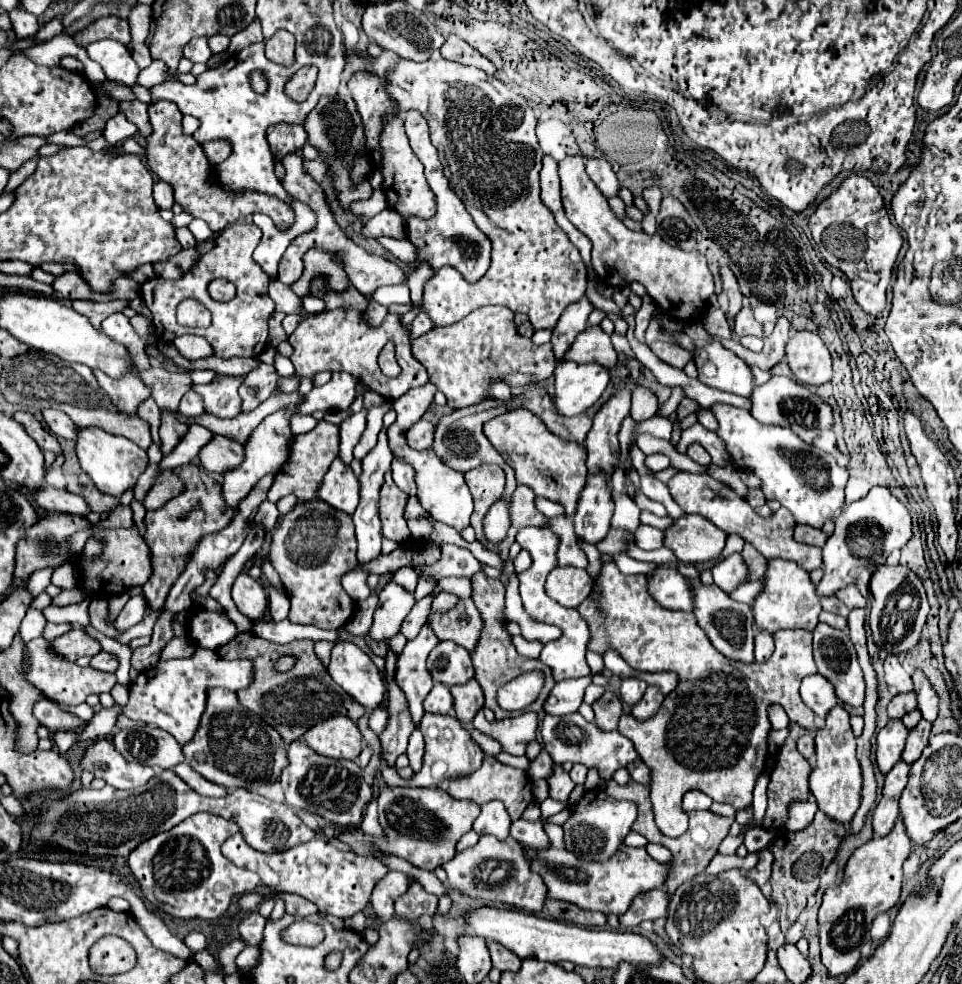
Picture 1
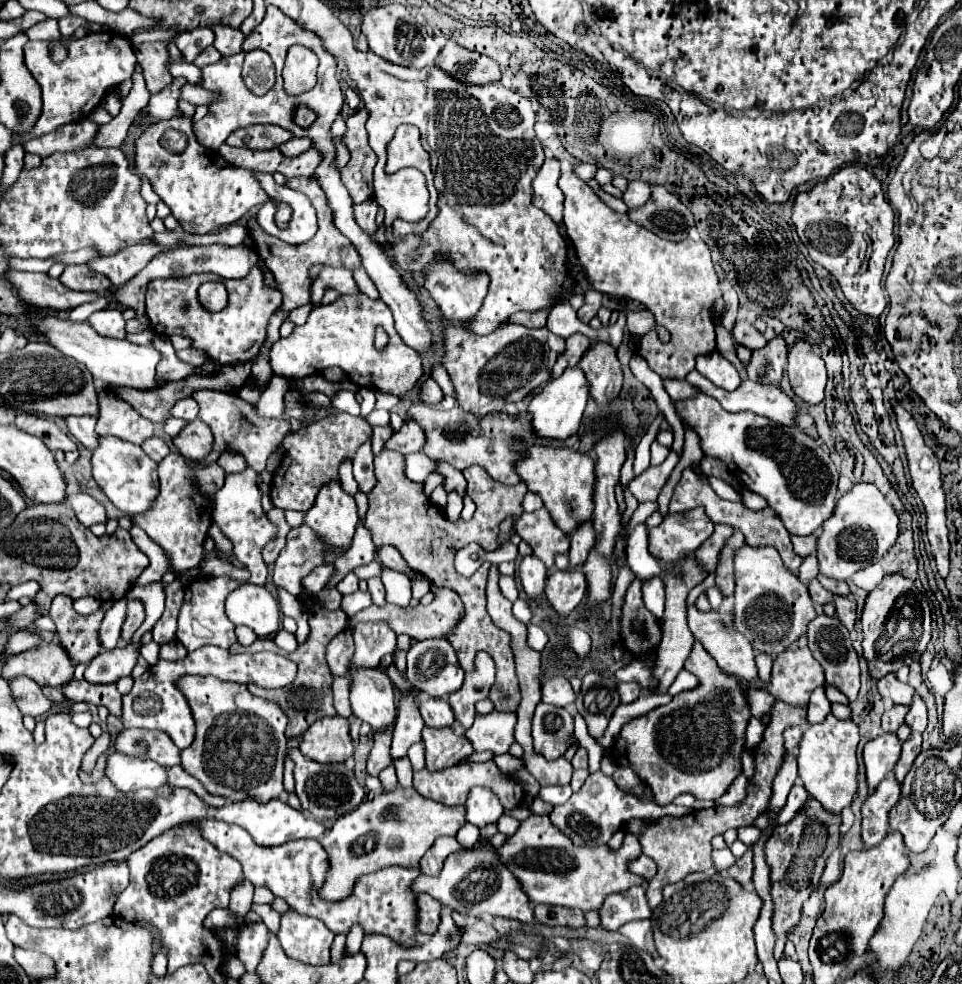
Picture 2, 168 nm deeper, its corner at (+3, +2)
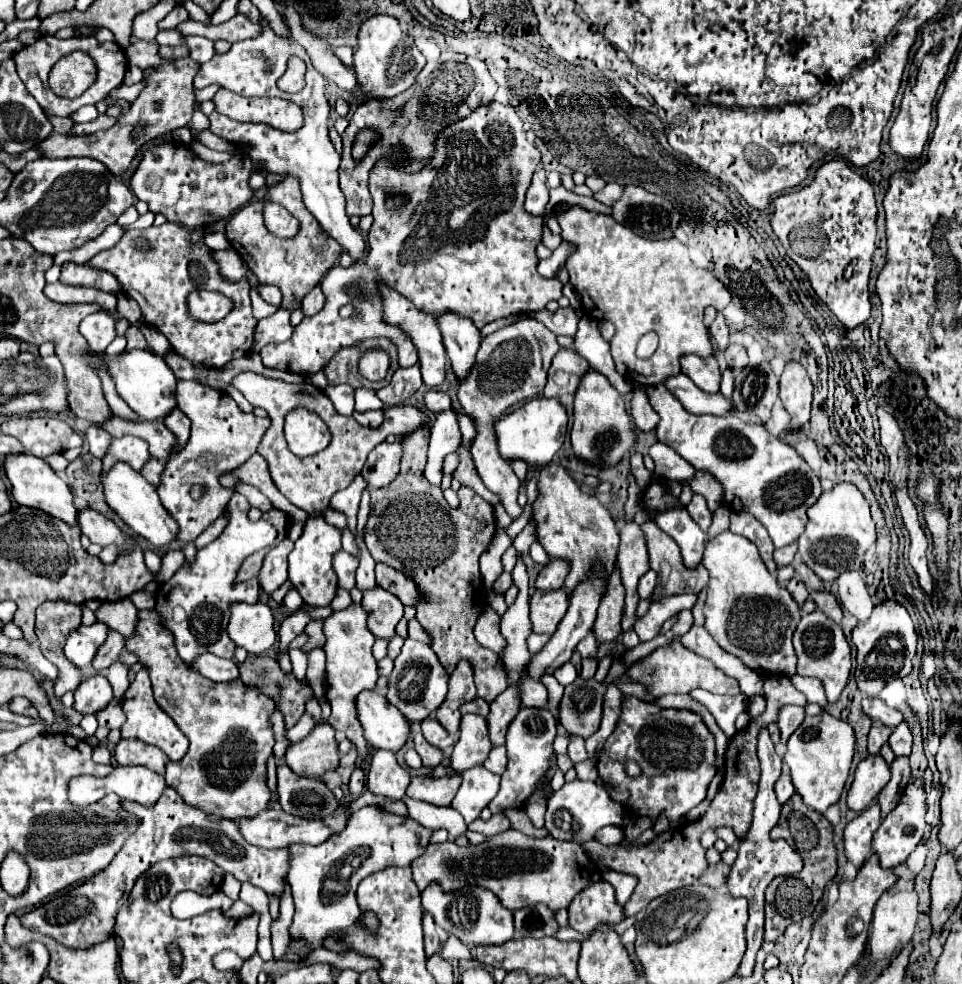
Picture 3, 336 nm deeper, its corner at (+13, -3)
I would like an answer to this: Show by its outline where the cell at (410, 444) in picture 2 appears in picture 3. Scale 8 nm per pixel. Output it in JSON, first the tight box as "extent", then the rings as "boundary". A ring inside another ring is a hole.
{"extent":[361,442,401,488],"boundary":[[[381,442],[369,452],[361,476],[365,478],[369,488],[389,486],[399,472],[399,460],[401,460],[401,442],[391,442],[391,444]]]}

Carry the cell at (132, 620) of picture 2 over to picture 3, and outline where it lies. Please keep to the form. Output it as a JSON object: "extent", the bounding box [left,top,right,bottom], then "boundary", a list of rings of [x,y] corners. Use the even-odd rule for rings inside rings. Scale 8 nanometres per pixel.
{"extent":[93,630,125,670],"boundary":[[[109,630],[105,644],[103,644],[103,646],[97,650],[97,654],[95,654],[95,660],[93,660],[95,670],[109,668],[113,662],[117,662],[123,646],[125,646],[125,638],[123,638],[119,632]]]}

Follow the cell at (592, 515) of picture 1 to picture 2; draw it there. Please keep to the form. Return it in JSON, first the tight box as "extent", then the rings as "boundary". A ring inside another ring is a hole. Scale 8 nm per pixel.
{"extent":[569,523,595,571],"boundary":[[[581,523],[575,533],[571,535],[571,549],[569,549],[569,559],[571,559],[571,571],[577,569],[581,563],[587,559],[587,551],[595,545],[595,527],[593,523]]]}

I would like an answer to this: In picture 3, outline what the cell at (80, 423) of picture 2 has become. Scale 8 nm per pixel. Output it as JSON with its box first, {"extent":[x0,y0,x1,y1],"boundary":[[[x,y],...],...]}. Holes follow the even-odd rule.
{"extent":[85,424,113,458],"boundary":[[[93,424],[91,428],[87,428],[85,438],[87,438],[87,442],[89,442],[91,454],[97,456],[97,458],[105,458],[107,450],[109,450],[109,444],[111,444],[111,440],[113,440],[113,438],[109,436],[109,432],[105,432],[103,428],[99,428],[97,424]]]}

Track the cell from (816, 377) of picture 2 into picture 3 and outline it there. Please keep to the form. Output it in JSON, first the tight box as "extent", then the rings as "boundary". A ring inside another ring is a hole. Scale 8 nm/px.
{"extent":[779,362,813,432],"boundary":[[[789,362],[779,378],[779,398],[791,420],[787,432],[797,432],[809,422],[813,384],[799,362]]]}

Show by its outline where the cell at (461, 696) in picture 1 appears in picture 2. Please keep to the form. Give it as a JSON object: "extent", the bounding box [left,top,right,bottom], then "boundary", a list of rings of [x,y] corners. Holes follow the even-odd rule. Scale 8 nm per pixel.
{"extent":[449,653,495,727],"boundary":[[[479,653],[475,657],[475,671],[465,673],[463,687],[449,695],[449,705],[463,727],[471,727],[475,717],[475,703],[485,699],[489,687],[495,681],[495,665],[487,653]]]}

